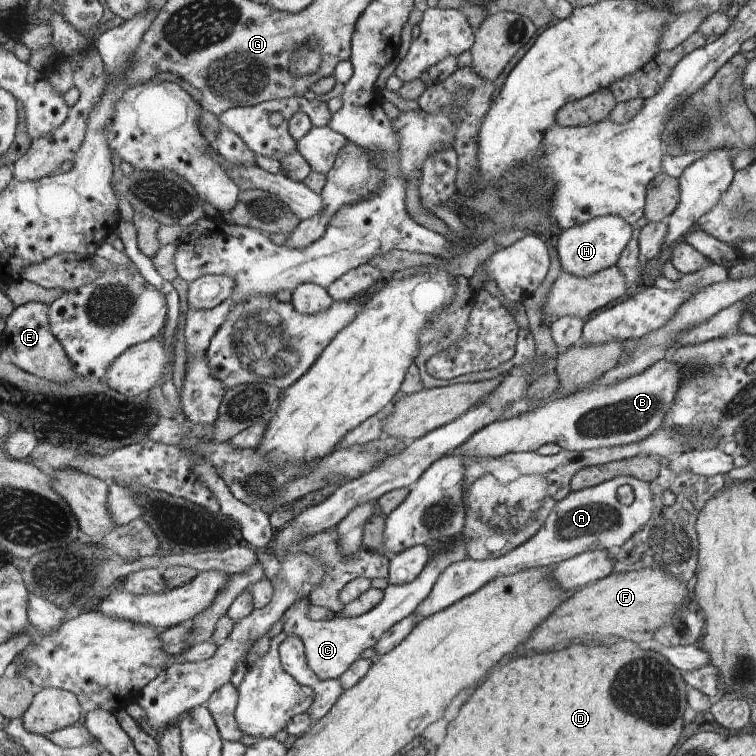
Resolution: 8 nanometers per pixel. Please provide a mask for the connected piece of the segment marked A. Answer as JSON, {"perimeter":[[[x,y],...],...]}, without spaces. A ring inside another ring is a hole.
{"perimeter":[[[618,476],[598,484],[596,487],[568,494],[564,500],[554,504],[555,511],[548,516],[544,526],[540,526],[536,535],[520,547],[511,550],[504,556],[482,561],[467,557],[465,560],[449,565],[439,577],[435,587],[432,588],[431,595],[414,612],[417,616],[417,623],[436,612],[444,611],[466,596],[480,591],[480,588],[498,576],[509,576],[530,568],[556,566],[564,560],[587,551],[609,550],[612,546],[622,546],[626,540],[635,536],[635,532],[640,532],[648,520],[654,518],[658,502],[659,497],[654,496],[650,483],[630,476]],[[622,486],[630,486],[630,490],[634,494],[632,504],[622,504],[618,500],[618,488],[622,488]]]}

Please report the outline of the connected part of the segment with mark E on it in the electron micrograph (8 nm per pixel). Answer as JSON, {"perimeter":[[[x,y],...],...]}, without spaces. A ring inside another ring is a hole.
{"perimeter":[[[31,301],[18,306],[6,317],[6,328],[1,335],[3,350],[14,366],[34,376],[52,380],[60,384],[74,380],[76,373],[67,353],[51,331],[50,306],[39,301]]]}

